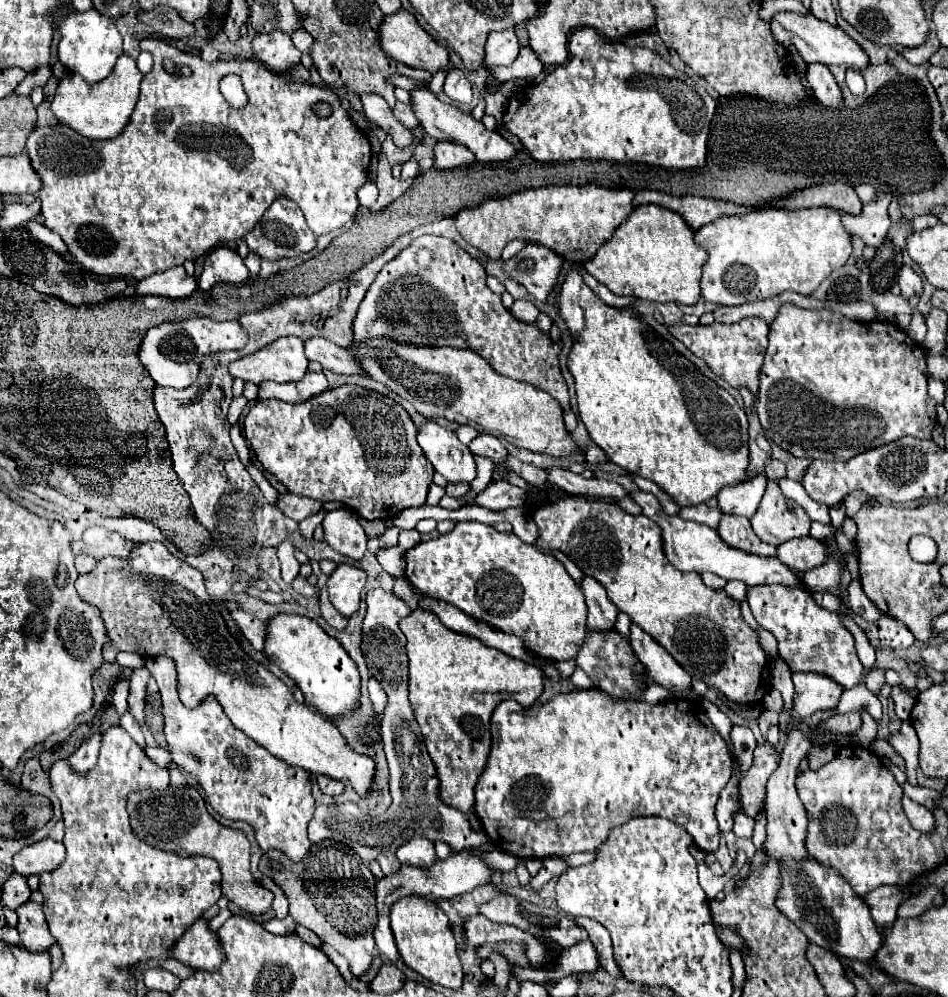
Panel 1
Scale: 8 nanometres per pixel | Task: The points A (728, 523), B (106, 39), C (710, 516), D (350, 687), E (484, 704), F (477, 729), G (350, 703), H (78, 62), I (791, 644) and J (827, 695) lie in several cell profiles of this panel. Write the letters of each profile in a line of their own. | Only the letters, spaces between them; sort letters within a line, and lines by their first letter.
A
B H
C
D G
E F
I
J

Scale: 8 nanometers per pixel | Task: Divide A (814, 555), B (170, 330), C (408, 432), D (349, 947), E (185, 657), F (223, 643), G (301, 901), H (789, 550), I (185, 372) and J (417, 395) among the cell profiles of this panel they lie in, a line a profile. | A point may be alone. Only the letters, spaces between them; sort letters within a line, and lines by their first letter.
A H
B I
C
D G
E F
J

